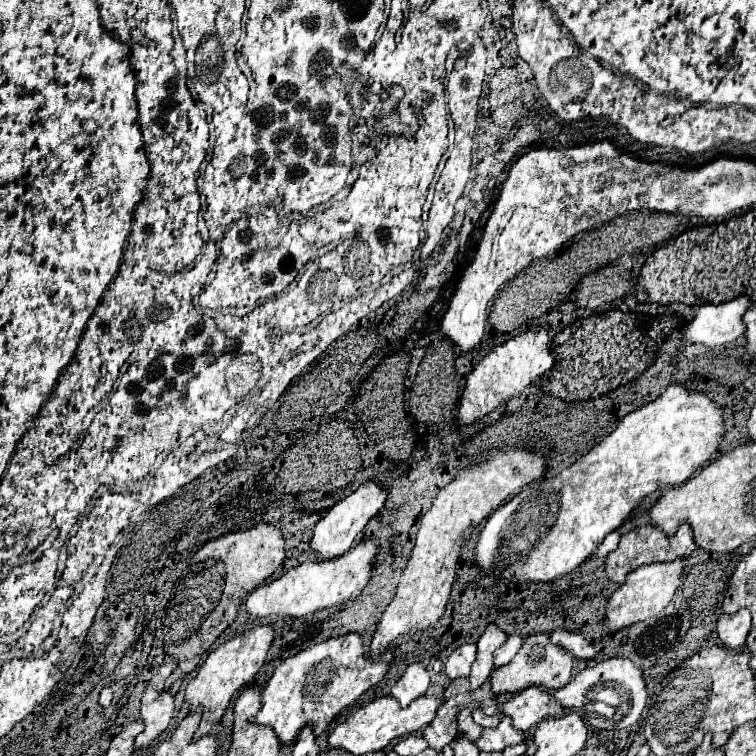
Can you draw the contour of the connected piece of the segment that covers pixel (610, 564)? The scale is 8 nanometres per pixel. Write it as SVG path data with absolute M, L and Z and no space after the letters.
M682 523L680 529L674 535L666 535L662 529L654 527L654 525L644 525L644 527L636 527L630 533L626 533L620 543L618 549L612 551L606 557L606 575L608 579L616 581L616 583L624 583L626 575L630 571L634 571L640 565L648 565L648 563L658 563L658 561L674 561L678 557L686 557L692 553L692 549L696 549L696 545L692 545L692 527L688 523Z

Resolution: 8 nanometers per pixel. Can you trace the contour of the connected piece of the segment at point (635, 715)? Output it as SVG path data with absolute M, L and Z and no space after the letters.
M612 657L580 671L568 685L554 691L552 699L570 711L576 711L590 727L626 729L634 725L644 711L646 685L640 667L636 667L630 659Z

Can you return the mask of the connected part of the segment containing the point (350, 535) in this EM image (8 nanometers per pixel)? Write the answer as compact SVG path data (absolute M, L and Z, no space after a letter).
M368 481L368 483L360 485L350 497L342 499L340 503L336 503L316 523L314 535L312 535L312 541L310 541L312 551L316 551L318 555L322 555L324 559L332 559L332 557L344 555L352 547L356 535L366 527L366 523L382 511L382 507L386 503L386 497L388 497L388 489L382 487L378 481Z

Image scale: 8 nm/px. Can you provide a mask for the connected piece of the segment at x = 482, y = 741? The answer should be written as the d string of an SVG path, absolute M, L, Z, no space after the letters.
M502 717L496 729L484 729L482 735L474 741L480 751L504 751L508 745L518 745L524 741L524 733L514 729L510 717Z

